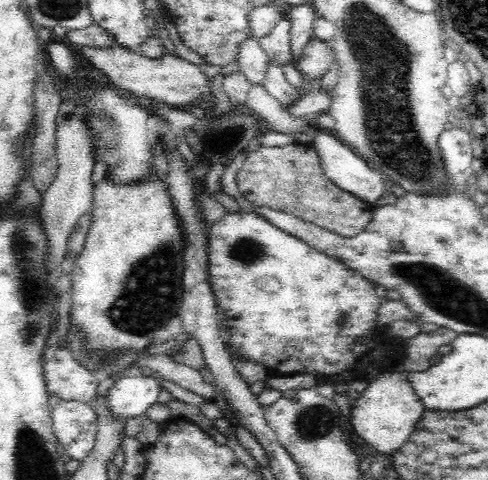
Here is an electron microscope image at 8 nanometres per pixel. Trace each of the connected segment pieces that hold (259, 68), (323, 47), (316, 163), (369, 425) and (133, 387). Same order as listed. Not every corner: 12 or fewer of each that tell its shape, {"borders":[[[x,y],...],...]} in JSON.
{"borders":[[[260,37],[238,48],[239,71],[248,82],[262,84],[269,58]],[[312,37],[296,68],[322,78],[334,62],[329,42]],[[312,144],[249,152],[237,187],[254,205],[340,236],[370,204],[326,176]],[[386,370],[347,420],[372,453],[392,455],[424,411],[408,379]],[[137,372],[107,392],[113,416],[134,418],[158,403],[157,378]]]}

